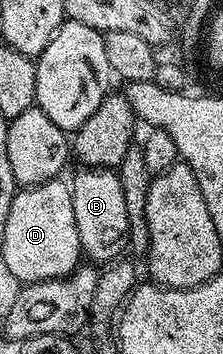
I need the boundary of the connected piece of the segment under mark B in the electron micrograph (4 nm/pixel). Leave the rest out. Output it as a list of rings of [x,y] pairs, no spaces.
[[[88,168],[80,171],[84,172],[70,180],[77,242],[80,244],[81,253],[87,259],[89,256],[93,265],[107,266],[125,255],[124,243],[128,240],[130,217],[126,210],[120,178],[115,171],[108,168]]]

